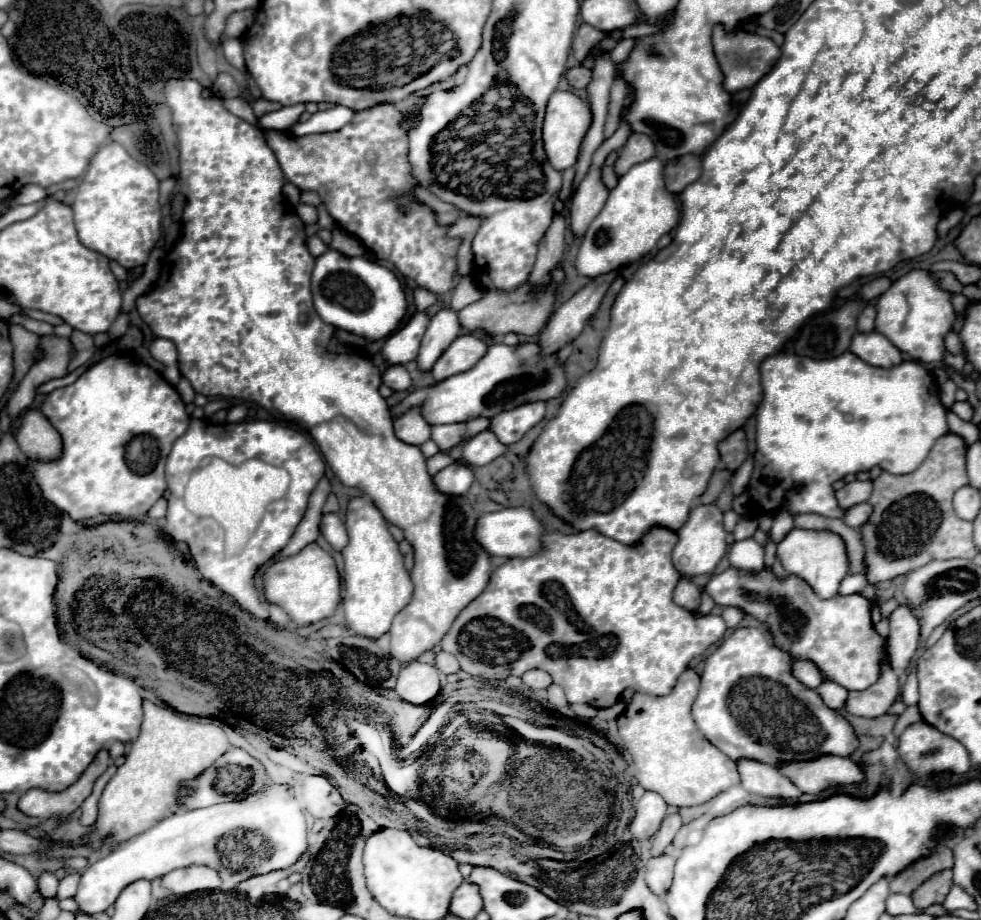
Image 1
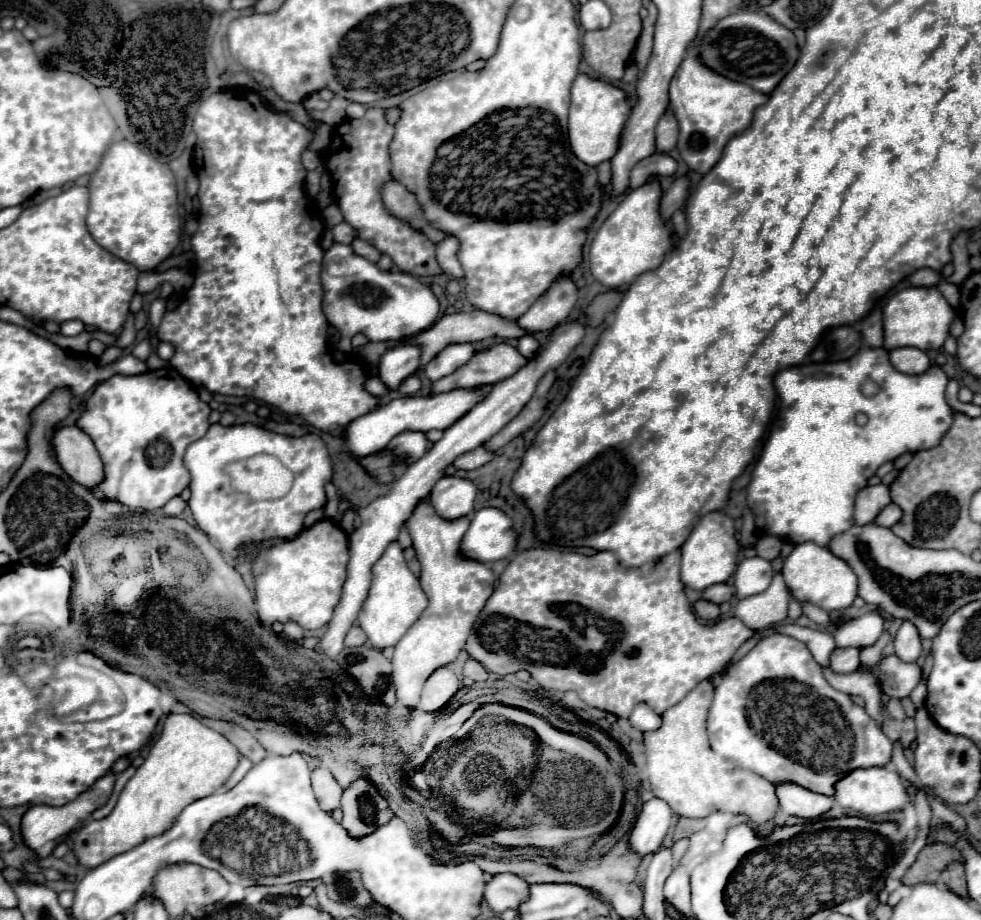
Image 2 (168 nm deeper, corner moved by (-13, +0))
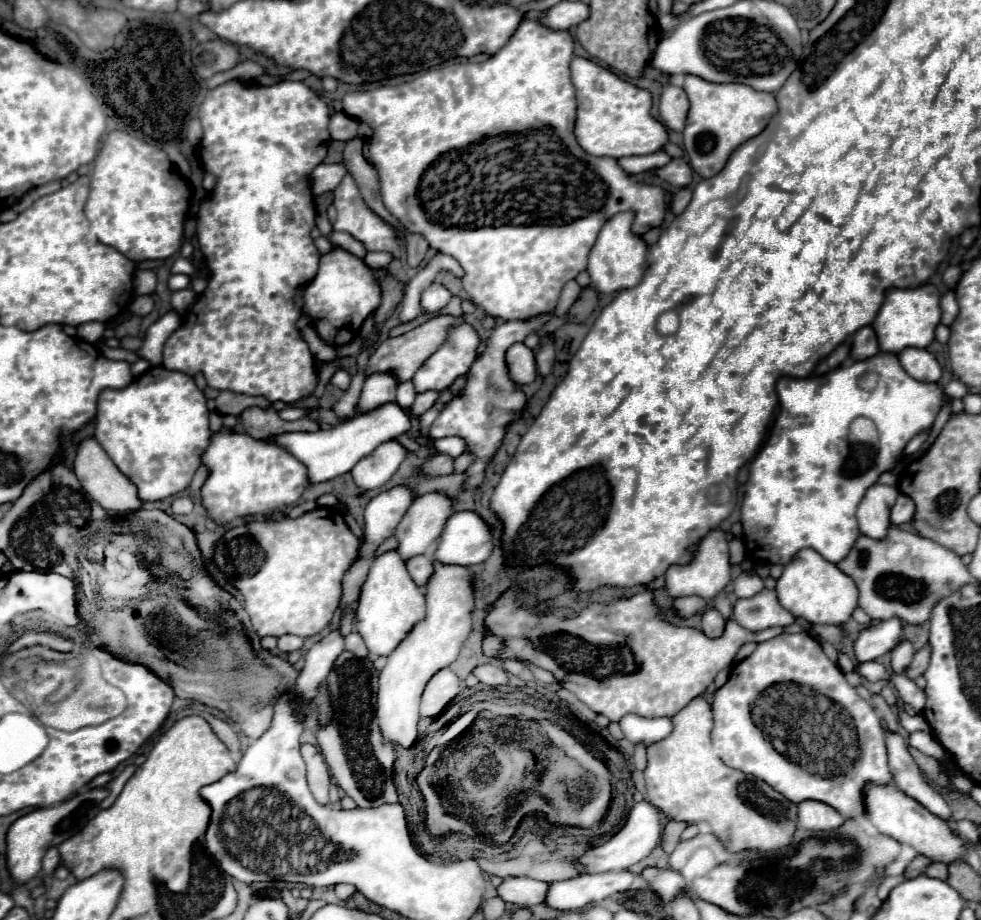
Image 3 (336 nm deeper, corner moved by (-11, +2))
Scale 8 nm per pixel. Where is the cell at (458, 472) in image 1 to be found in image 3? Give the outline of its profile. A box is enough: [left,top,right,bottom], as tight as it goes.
[396,493,452,561]

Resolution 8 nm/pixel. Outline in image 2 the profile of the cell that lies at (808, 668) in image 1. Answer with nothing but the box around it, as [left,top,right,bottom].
[830,649,860,673]

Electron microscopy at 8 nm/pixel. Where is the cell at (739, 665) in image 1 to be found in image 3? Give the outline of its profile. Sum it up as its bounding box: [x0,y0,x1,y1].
[712,633,892,819]

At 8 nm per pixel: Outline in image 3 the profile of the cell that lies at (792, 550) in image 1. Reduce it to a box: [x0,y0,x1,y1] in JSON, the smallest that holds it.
[776,549,858,625]

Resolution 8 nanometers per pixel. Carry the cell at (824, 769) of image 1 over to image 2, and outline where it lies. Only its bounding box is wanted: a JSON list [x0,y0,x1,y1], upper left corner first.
[834,767,908,817]

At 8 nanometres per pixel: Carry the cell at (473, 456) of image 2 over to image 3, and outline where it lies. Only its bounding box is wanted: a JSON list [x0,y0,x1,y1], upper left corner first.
[422,453,454,477]

